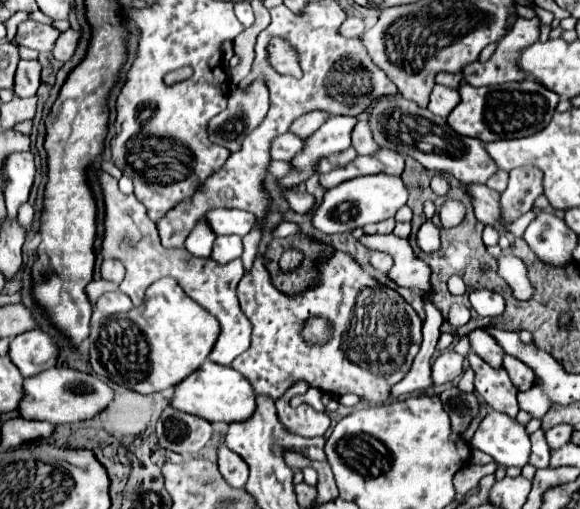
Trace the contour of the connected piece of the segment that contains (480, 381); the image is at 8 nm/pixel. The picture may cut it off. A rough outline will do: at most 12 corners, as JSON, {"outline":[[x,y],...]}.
{"outline":[[468,353],[476,393],[494,411],[516,417],[518,389],[506,371]]}

